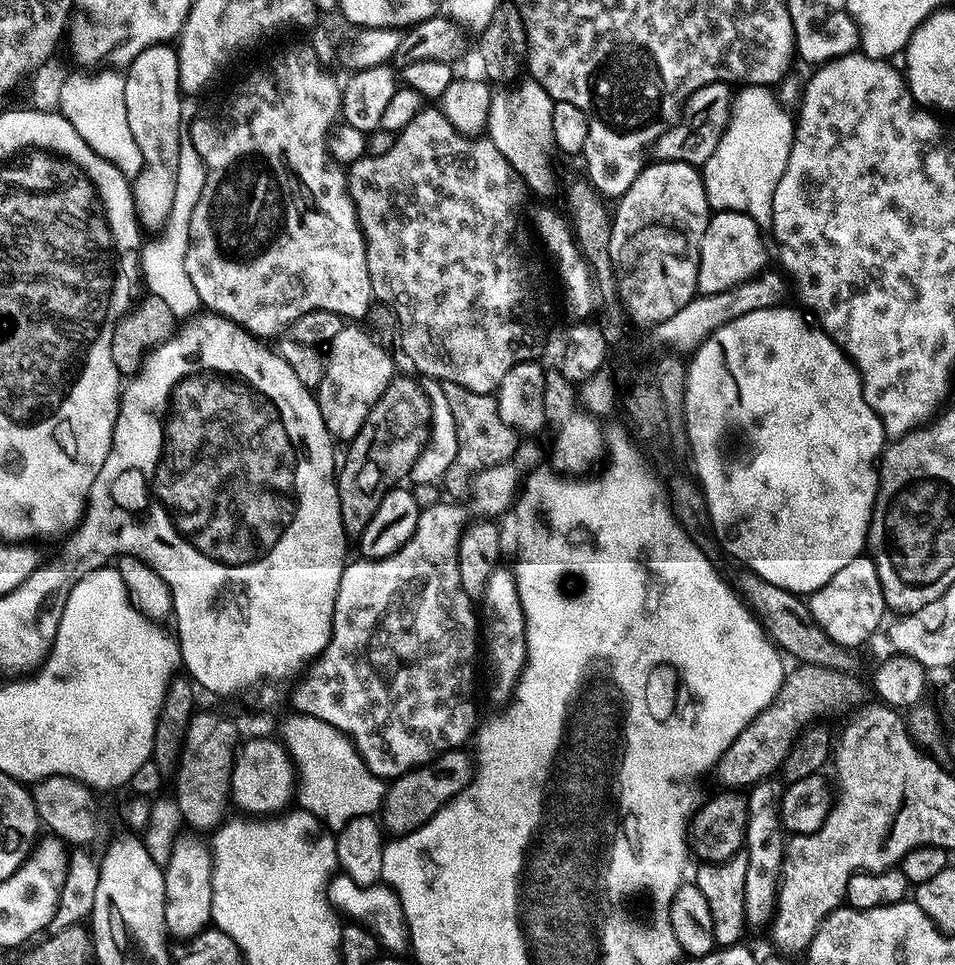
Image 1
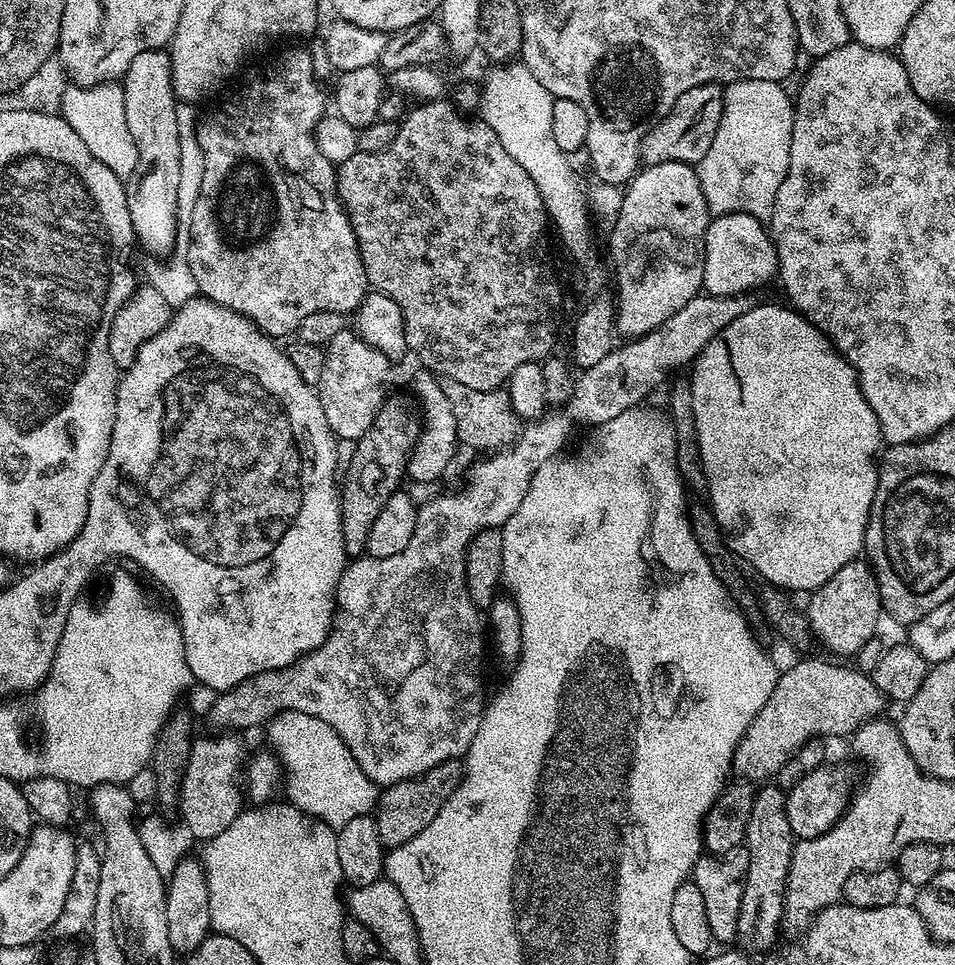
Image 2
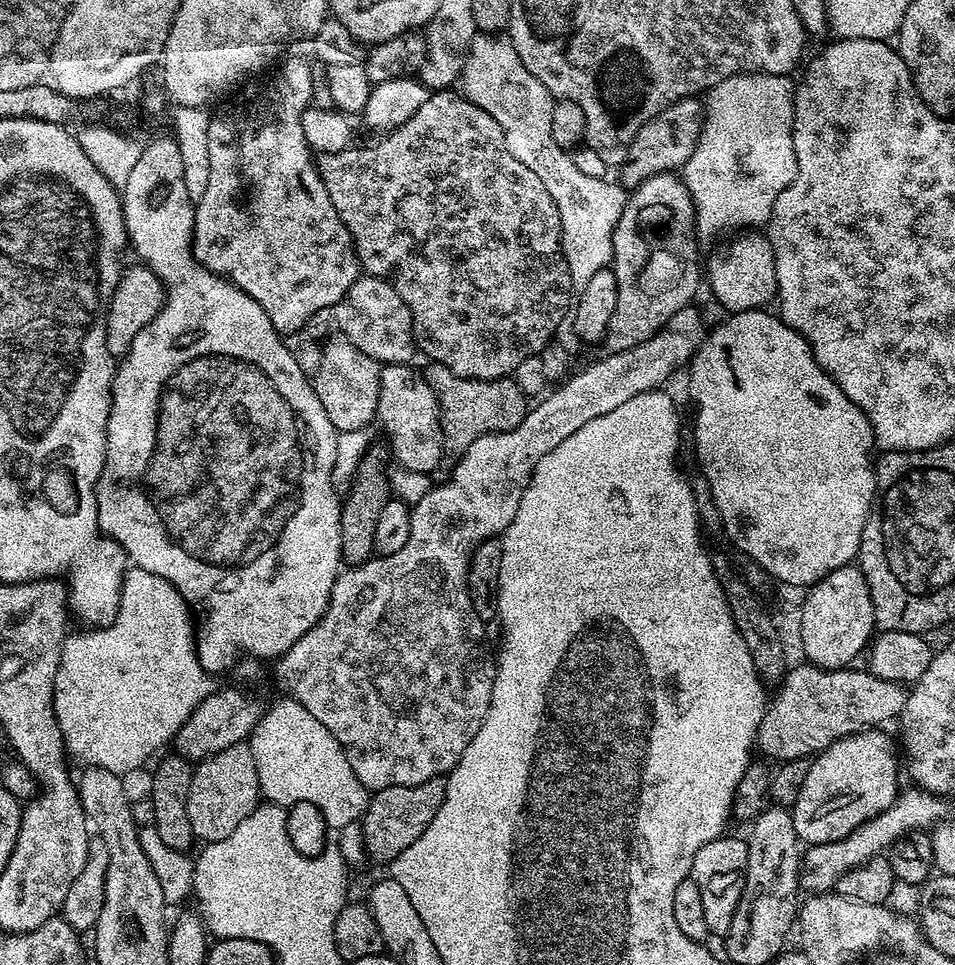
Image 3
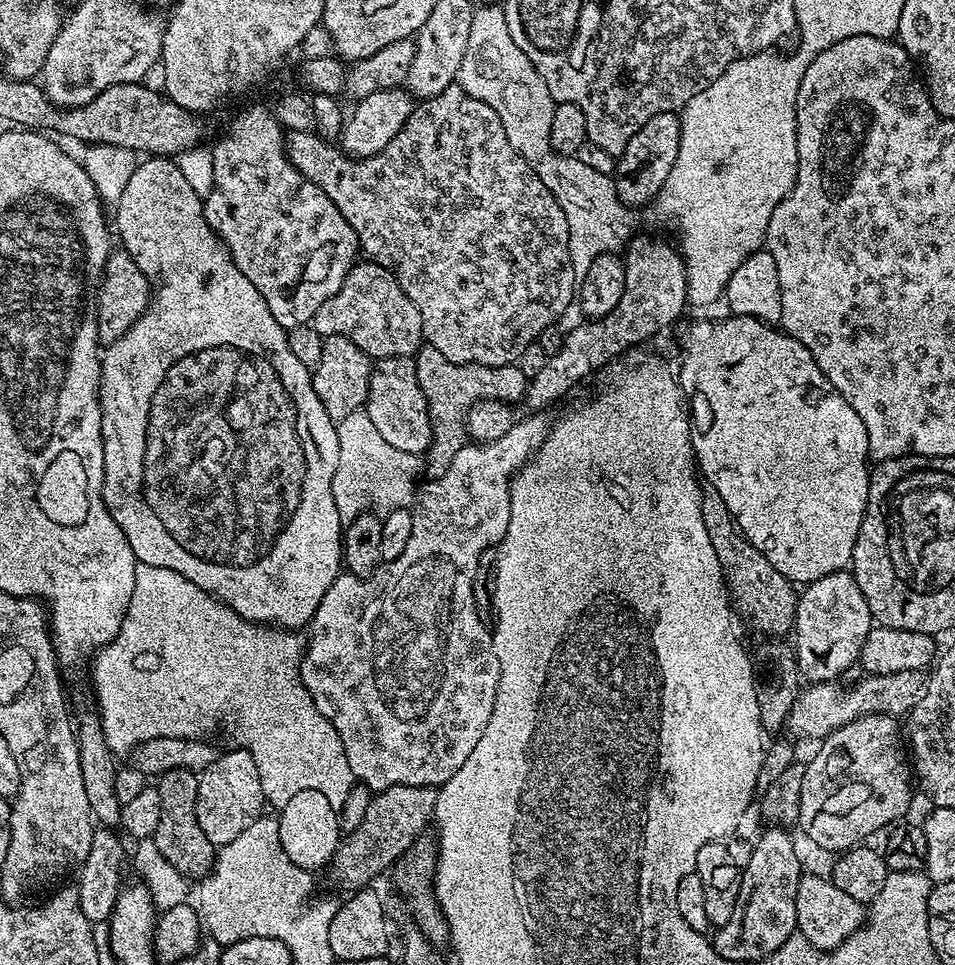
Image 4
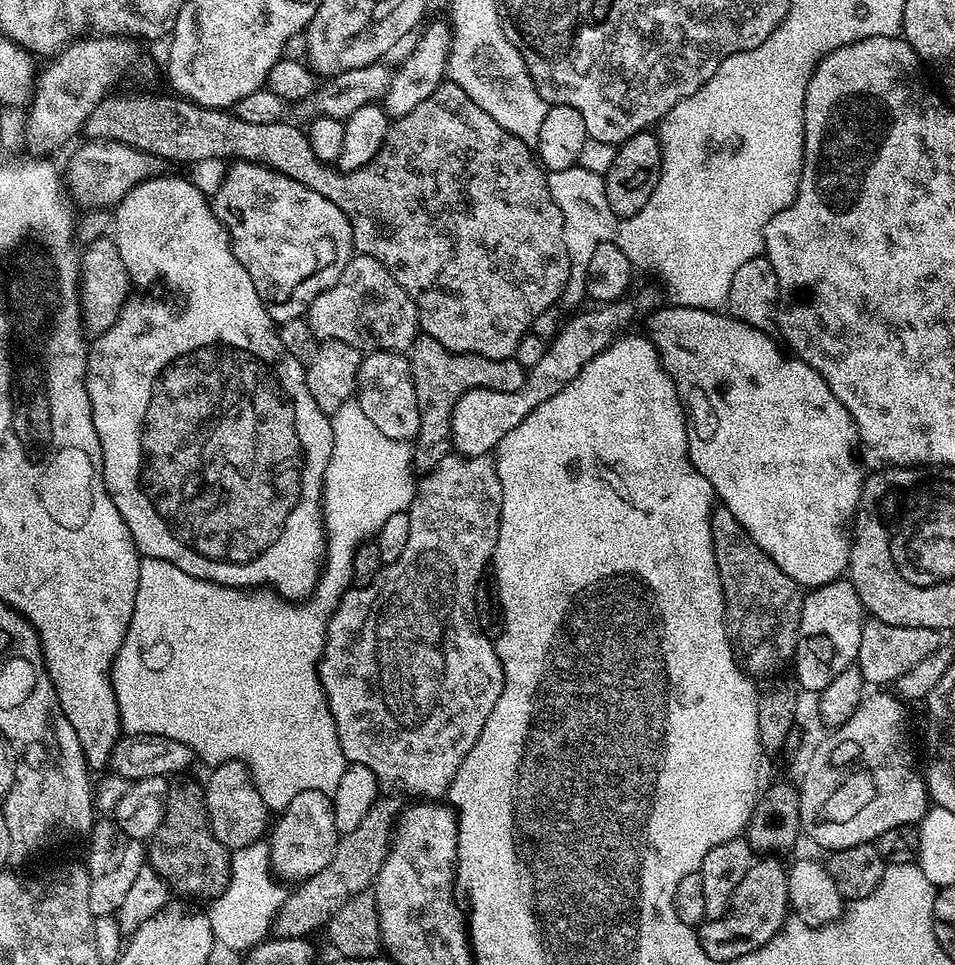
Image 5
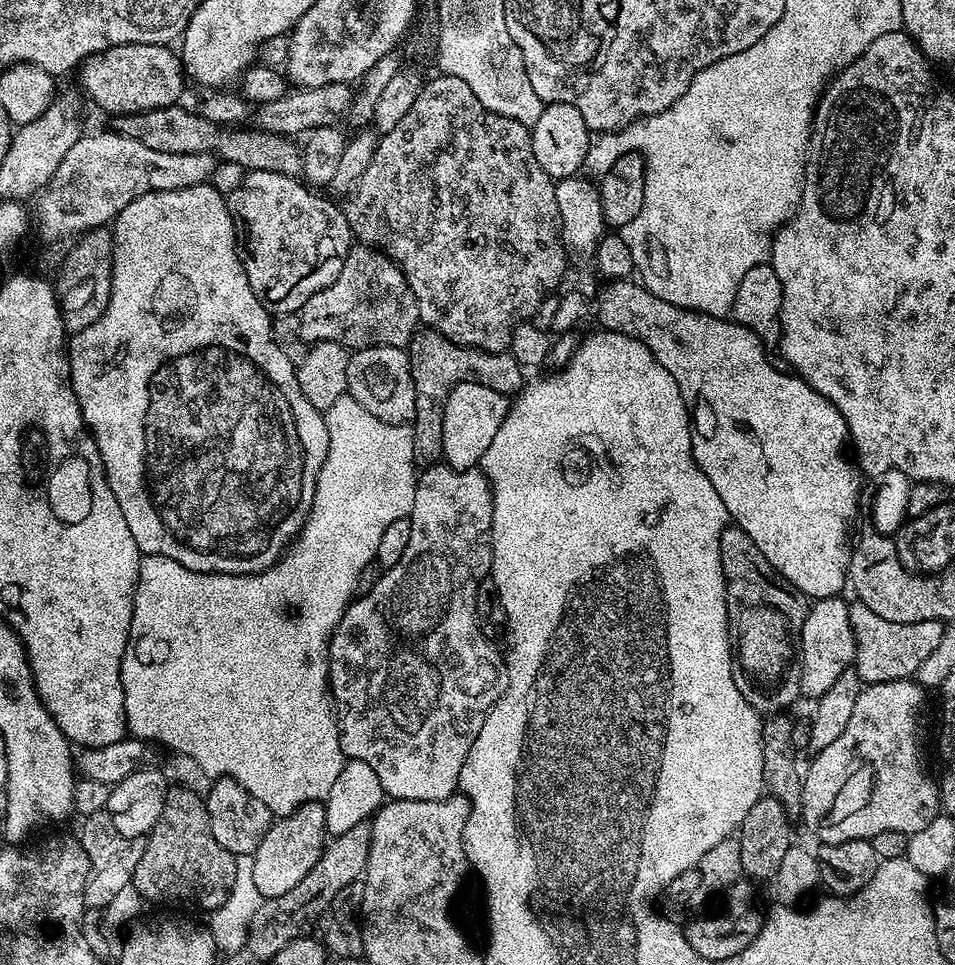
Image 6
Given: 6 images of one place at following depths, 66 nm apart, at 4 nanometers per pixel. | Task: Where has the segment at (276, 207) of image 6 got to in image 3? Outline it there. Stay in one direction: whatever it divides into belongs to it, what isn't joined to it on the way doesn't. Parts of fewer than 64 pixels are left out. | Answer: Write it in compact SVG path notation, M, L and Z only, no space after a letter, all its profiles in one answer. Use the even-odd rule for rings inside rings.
M288 60L257 92L252 92L233 112L224 112L221 116L211 117L208 120L208 141L210 142L210 179L206 185L206 194L195 201L196 217L194 218L194 230L192 231L192 255L197 262L211 272L215 272L221 278L232 281L236 287L242 289L270 318L270 322L281 334L296 332L305 327L318 310L326 310L326 306L334 306L344 296L348 295L350 286L359 280L362 275L360 259L356 257L356 248L352 244L352 235L346 230L342 218L338 218L338 210L334 210L334 202L330 202L330 194L326 194L326 186L320 177L320 170L314 163L313 153L308 146L308 140L302 134L300 115L310 107L312 103L310 68L312 64L308 60Z

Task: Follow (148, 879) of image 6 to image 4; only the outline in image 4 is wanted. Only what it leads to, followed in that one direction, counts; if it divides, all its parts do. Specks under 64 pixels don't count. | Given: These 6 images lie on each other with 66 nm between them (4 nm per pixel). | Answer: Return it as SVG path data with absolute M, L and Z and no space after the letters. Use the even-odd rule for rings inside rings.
M170 770L158 778L155 790L161 796L161 821L152 835L152 840L162 852L163 858L170 862L185 877L203 878L212 870L216 860L217 845L202 834L202 826L198 826L198 782L199 775L190 770Z

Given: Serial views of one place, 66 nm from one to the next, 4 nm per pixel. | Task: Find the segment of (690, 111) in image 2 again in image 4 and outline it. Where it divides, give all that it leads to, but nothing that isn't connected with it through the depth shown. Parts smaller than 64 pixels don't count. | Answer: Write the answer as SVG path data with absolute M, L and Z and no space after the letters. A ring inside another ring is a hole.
M676 112L654 114L630 142L626 142L626 150L615 157L614 179L618 198L629 209L635 210L639 204L651 205L662 190L666 178L670 178L670 170L678 158L680 145L680 117Z

